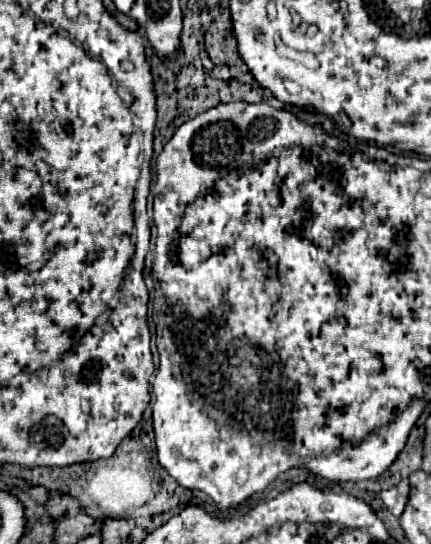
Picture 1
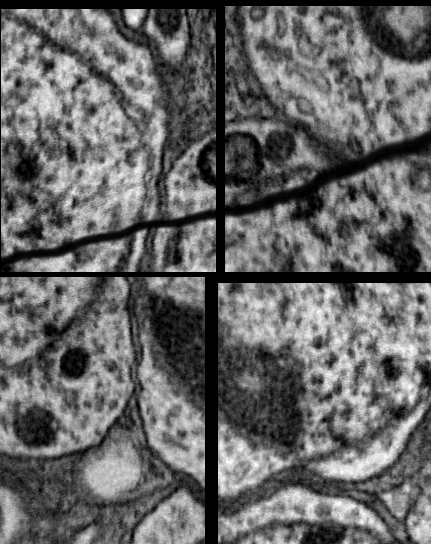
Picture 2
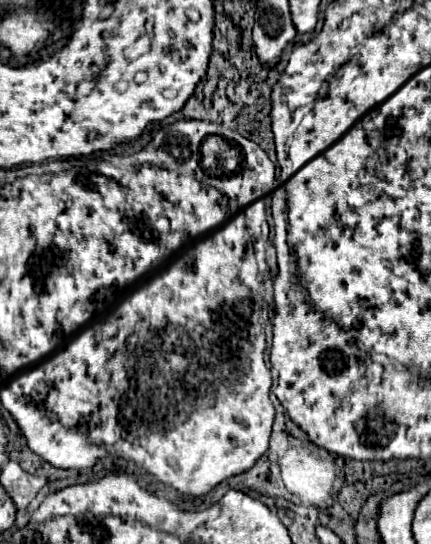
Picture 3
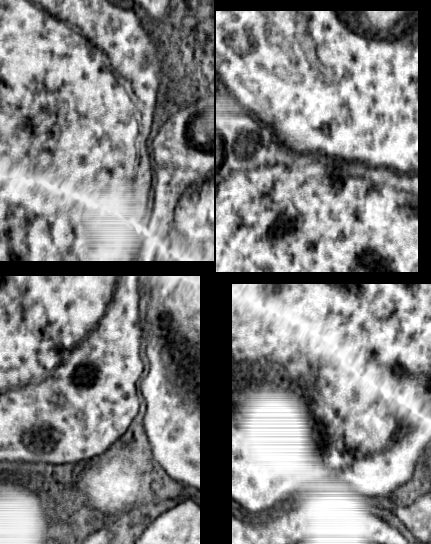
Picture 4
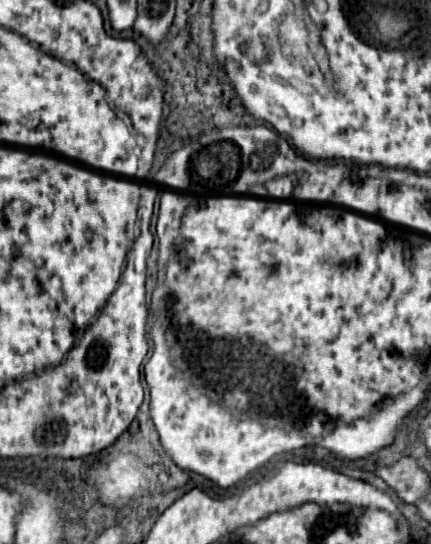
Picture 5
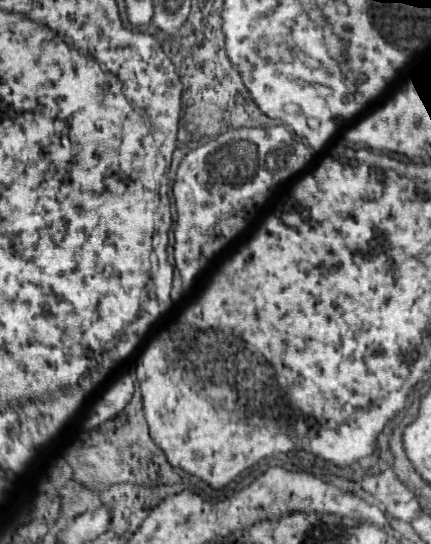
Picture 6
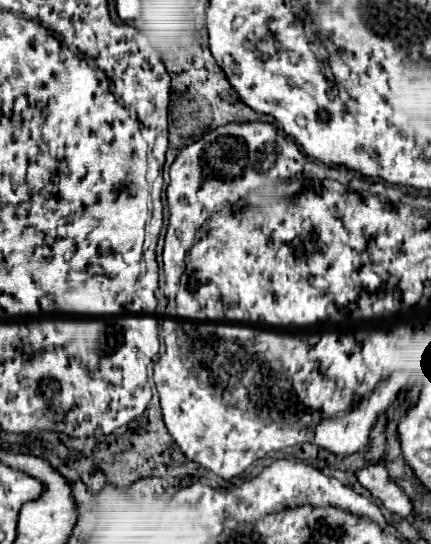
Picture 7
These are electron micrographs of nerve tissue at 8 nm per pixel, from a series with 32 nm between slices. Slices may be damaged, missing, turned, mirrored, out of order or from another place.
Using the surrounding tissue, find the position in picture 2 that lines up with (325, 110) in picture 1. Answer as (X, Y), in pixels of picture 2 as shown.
(335, 131)

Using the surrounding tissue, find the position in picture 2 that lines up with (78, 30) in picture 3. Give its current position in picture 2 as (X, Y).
(354, 21)

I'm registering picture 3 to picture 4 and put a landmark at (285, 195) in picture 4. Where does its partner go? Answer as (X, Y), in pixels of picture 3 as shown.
(141, 198)

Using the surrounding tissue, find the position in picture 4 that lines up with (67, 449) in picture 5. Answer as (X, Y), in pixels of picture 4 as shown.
(57, 454)

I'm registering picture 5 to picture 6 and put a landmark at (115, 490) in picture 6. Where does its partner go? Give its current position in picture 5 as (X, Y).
(134, 501)

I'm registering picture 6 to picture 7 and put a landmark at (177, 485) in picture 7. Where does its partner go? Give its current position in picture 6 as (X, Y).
(164, 491)

